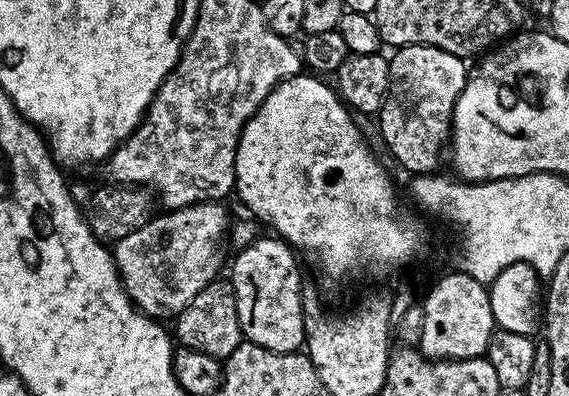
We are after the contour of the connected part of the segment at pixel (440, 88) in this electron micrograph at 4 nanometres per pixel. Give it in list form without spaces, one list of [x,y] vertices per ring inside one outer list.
[[[406,44],[403,48],[394,49],[389,59],[389,92],[381,110],[377,113],[379,136],[391,151],[391,160],[399,164],[409,174],[431,174],[442,160],[445,160],[445,149],[451,139],[451,119],[457,106],[461,90],[465,90],[469,68],[466,68],[464,57],[454,56],[437,46],[424,44]]]

